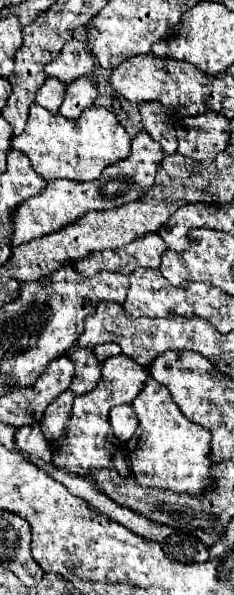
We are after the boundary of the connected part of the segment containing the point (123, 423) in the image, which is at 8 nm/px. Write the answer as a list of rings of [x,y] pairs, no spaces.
[[[118,406],[110,410],[110,428],[120,442],[128,442],[138,426],[138,418],[134,416],[132,406]]]

